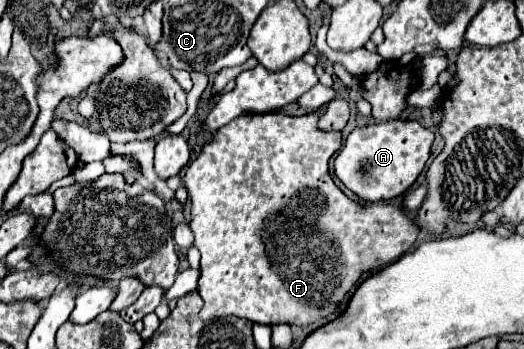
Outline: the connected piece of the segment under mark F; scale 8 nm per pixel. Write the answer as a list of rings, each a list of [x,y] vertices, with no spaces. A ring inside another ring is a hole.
[[[318,110],[318,112],[308,114],[308,116],[286,116],[286,114],[280,114],[280,112],[248,114],[248,116],[244,114],[236,120],[232,120],[230,124],[226,124],[224,128],[216,130],[214,142],[206,144],[202,148],[200,156],[186,168],[184,184],[186,184],[186,190],[188,190],[190,204],[192,204],[190,228],[196,236],[194,246],[202,254],[202,262],[200,262],[202,276],[200,276],[200,282],[198,282],[198,292],[204,298],[204,308],[212,314],[212,318],[238,316],[238,318],[246,318],[250,322],[268,324],[268,326],[282,324],[282,322],[284,324],[306,326],[306,324],[312,324],[316,320],[330,318],[332,314],[342,310],[342,306],[348,302],[352,290],[360,284],[362,276],[374,274],[374,272],[382,270],[384,266],[392,264],[402,254],[406,254],[410,250],[410,246],[416,242],[420,228],[406,214],[404,208],[398,208],[394,204],[358,204],[358,202],[350,200],[334,184],[334,180],[330,176],[330,170],[328,170],[328,162],[330,162],[332,154],[340,150],[342,136],[340,136],[340,132],[316,130],[316,122],[320,118],[320,112],[324,112],[324,110]]]

